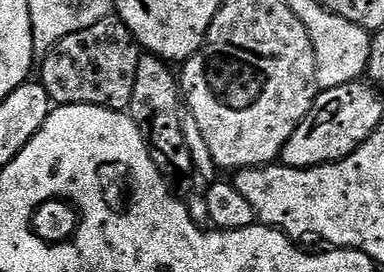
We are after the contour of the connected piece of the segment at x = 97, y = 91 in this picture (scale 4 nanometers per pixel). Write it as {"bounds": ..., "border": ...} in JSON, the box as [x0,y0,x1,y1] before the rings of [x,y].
{"bounds":[40,17,143,113],"border":[[[117,17],[101,19],[88,29],[64,37],[51,51],[41,56],[40,82],[54,105],[96,105],[123,113],[129,112],[132,88],[136,86],[136,65],[143,52],[134,35]]]}

